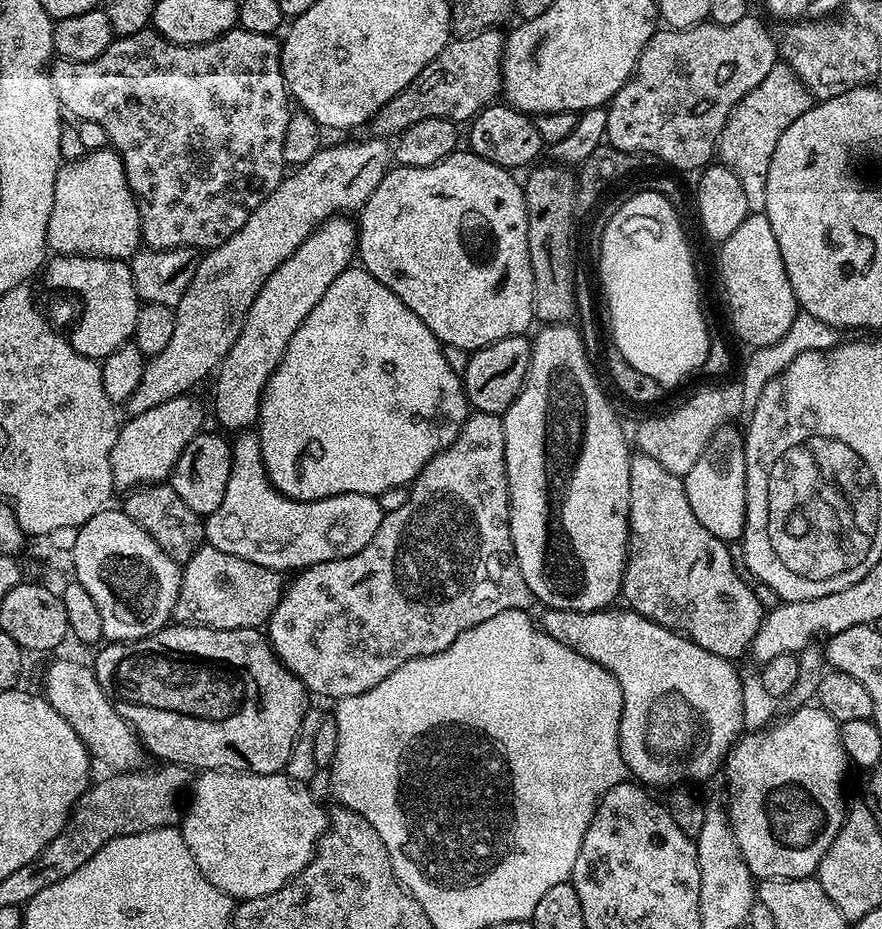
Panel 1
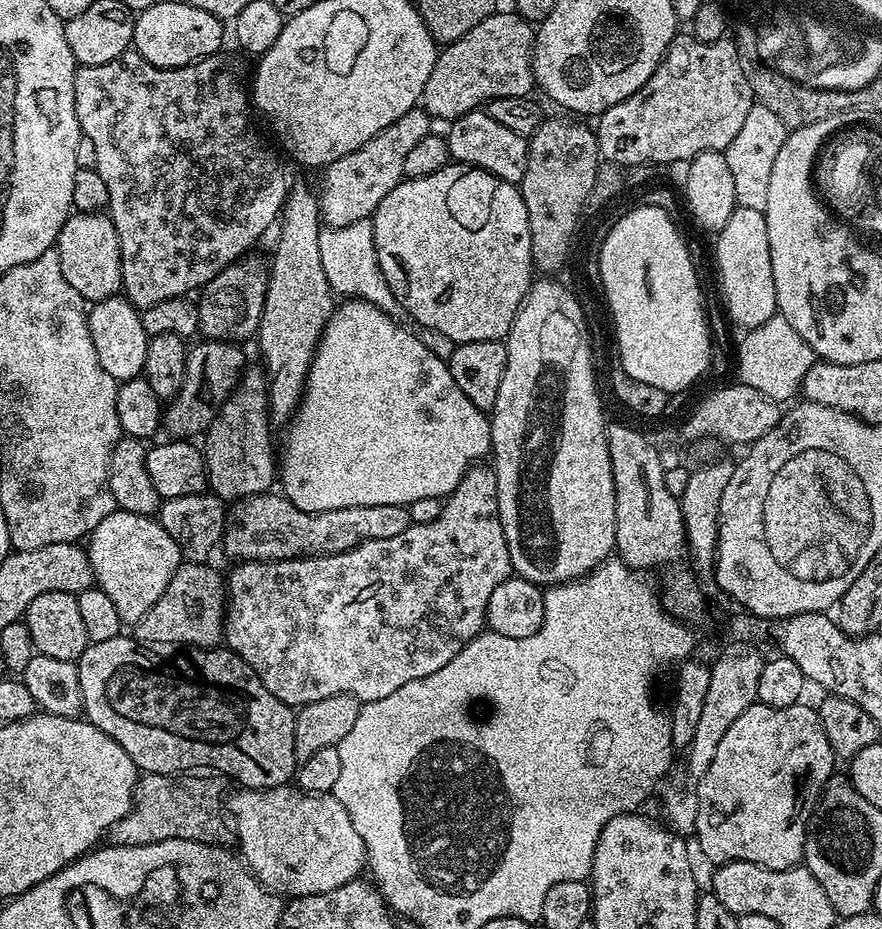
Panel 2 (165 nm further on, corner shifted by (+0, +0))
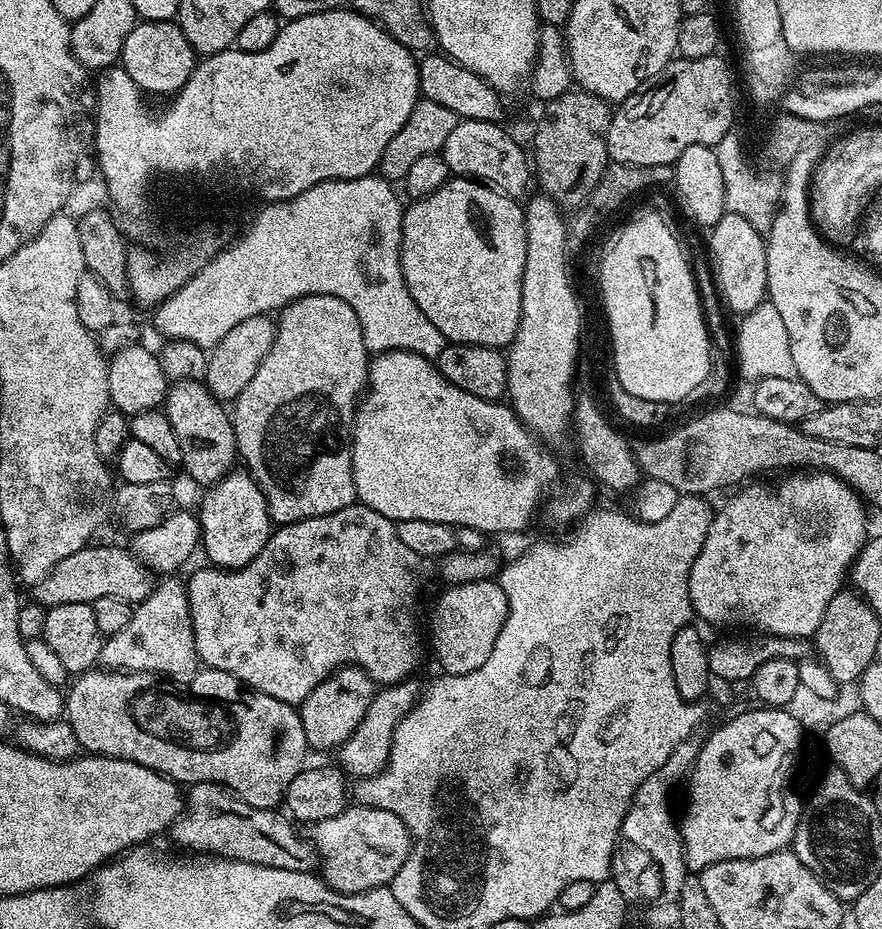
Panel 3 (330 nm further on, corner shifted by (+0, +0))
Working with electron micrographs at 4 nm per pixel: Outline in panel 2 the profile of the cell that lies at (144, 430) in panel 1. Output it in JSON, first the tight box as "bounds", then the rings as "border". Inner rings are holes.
{"bounds":[162,340,246,438],"border":[[[230,340],[199,341],[188,349],[186,378],[178,394],[163,409],[162,424],[167,435],[172,438],[196,438],[208,431],[216,411],[226,402],[226,398],[236,389],[236,384],[246,371],[244,352],[239,343]]]}

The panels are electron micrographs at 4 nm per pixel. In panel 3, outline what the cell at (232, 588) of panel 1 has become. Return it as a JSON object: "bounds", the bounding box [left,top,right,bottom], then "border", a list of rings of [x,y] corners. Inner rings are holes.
{"bounds":[99,574,198,682],"border":[[[172,574],[155,585],[152,593],[132,610],[127,626],[105,639],[99,663],[108,670],[151,672],[173,682],[184,682],[196,675],[198,657],[194,646],[192,619],[188,605],[188,585]]]}

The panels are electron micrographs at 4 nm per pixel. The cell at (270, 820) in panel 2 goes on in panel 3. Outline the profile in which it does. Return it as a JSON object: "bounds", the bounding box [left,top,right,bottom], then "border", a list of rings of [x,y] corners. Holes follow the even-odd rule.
{"bounds":[310,802,414,892],"border":[[[359,802],[351,806],[345,806],[334,818],[326,818],[322,822],[311,825],[310,841],[312,847],[322,861],[322,879],[336,892],[365,892],[371,888],[382,888],[391,885],[392,879],[398,874],[406,862],[406,858],[412,855],[414,841],[407,826],[396,814],[390,814],[390,810],[371,808],[369,804]]]}

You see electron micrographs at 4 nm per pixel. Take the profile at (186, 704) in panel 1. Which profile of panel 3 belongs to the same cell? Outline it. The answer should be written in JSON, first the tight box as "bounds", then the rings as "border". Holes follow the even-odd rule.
{"bounds":[66,666,310,809],"border":[[[100,666],[79,673],[71,684],[72,689],[66,692],[66,719],[85,753],[117,756],[141,764],[180,786],[223,784],[250,806],[270,809],[287,797],[290,782],[306,767],[304,755],[309,755],[310,749],[299,711],[278,702],[278,698],[270,698],[270,694],[252,691],[229,672],[201,667],[191,677],[192,692],[184,688],[188,686],[157,678],[151,672],[105,670]]]}

